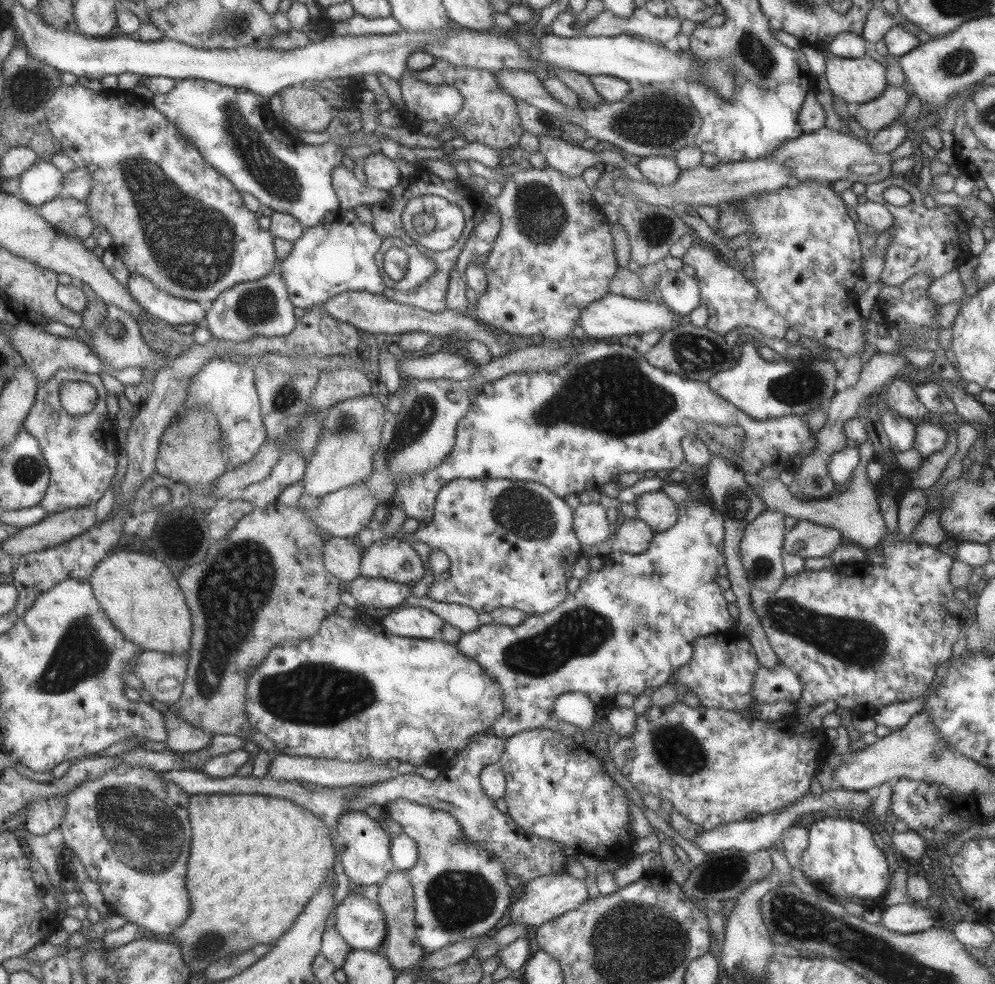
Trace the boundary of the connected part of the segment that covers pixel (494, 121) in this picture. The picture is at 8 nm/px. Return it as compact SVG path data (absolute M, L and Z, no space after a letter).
M436 59L430 68L411 71L411 74L413 78L426 84L448 84L460 91L463 96L463 107L449 124L449 129L460 130L458 143L481 142L486 146L508 151L519 142L525 130L521 125L515 100L500 87L494 73L479 68L454 66L447 60Z

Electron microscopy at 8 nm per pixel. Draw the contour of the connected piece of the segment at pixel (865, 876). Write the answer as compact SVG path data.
M826 816L812 823L808 832L809 846L800 857L800 870L821 895L868 905L886 892L892 877L886 861L887 856L876 846L871 828L854 822L852 818Z

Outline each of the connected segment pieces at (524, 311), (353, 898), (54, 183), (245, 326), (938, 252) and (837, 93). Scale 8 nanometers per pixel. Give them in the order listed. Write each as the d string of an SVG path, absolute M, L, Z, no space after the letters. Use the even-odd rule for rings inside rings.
M550 166L542 170L534 167L516 170L503 182L499 196L493 197L484 192L482 200L498 208L501 230L487 254L488 260L484 262L488 290L479 296L478 304L468 306L465 315L494 326L507 336L540 334L552 344L572 336L574 328L581 322L582 309L610 293L610 283L619 266L611 224L603 205L595 197L584 177L567 175Z
M348 893L336 907L334 925L352 949L377 951L387 935L384 911L362 893Z
M38 160L20 176L17 195L33 207L38 207L59 196L65 174L50 160Z
M273 271L257 281L242 282L224 290L216 300L207 305L206 322L214 337L234 342L244 342L252 337L285 335L294 330L297 318L289 300L288 288L280 271Z
M902 175L886 177L883 181L867 184L865 192L868 201L883 204L894 218L892 224L892 242L884 256L884 270L881 274L882 285L898 287L902 282L912 279L912 276L922 273L928 275L932 281L944 277L948 272L958 269L971 255L969 228L970 224L958 212L957 207L938 205L928 208L924 205L924 194L916 184L910 183ZM890 186L899 186L911 194L910 203L897 207L884 199L884 190Z
M826 54L825 77L833 96L851 107L876 98L889 85L886 66L869 55L846 58Z

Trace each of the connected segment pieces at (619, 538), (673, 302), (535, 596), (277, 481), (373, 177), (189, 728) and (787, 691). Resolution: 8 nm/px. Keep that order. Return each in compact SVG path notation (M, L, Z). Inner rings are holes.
M640 517L627 518L613 533L615 549L628 554L646 552L653 535L653 528Z
M682 269L666 270L659 281L658 289L662 293L663 304L673 312L689 315L701 305L698 281L685 274Z
M463 478L454 479L444 484L440 488L440 492L436 495L436 504L434 506L434 515L432 520L426 523L426 527L418 528L413 533L404 532L403 526L400 526L398 533L394 537L406 538L406 540L424 542L433 550L441 550L445 552L451 560L450 577L448 579L439 579L434 588L430 588L428 595L437 597L440 602L451 602L454 604L463 604L470 606L479 613L491 612L498 607L512 607L523 610L527 615L539 615L548 612L554 608L560 601L563 601L570 595L566 588L566 583L572 578L573 566L578 562L578 558L582 555L584 546L579 543L575 532L573 531L573 509L567 504L564 498L556 496L544 484L536 481L527 480L510 480L510 479L477 479Z
M290 449L275 464L272 472L262 481L250 484L241 493L242 499L250 501L254 508L265 508L279 500L286 485L302 481L307 469L307 460L298 449Z
M380 150L364 159L364 172L367 183L374 188L393 192L403 177L396 160L386 157Z
M166 710L161 712L166 723L166 744L168 750L172 752L198 752L206 748L212 742L213 735L207 733L193 724L182 722L182 716L176 716L174 712Z
M781 662L776 668L764 668L761 666L756 673L753 684L753 697L755 704L772 704L778 700L788 700L788 702L798 702L801 699L803 684L799 676L796 676L791 668L786 668Z

